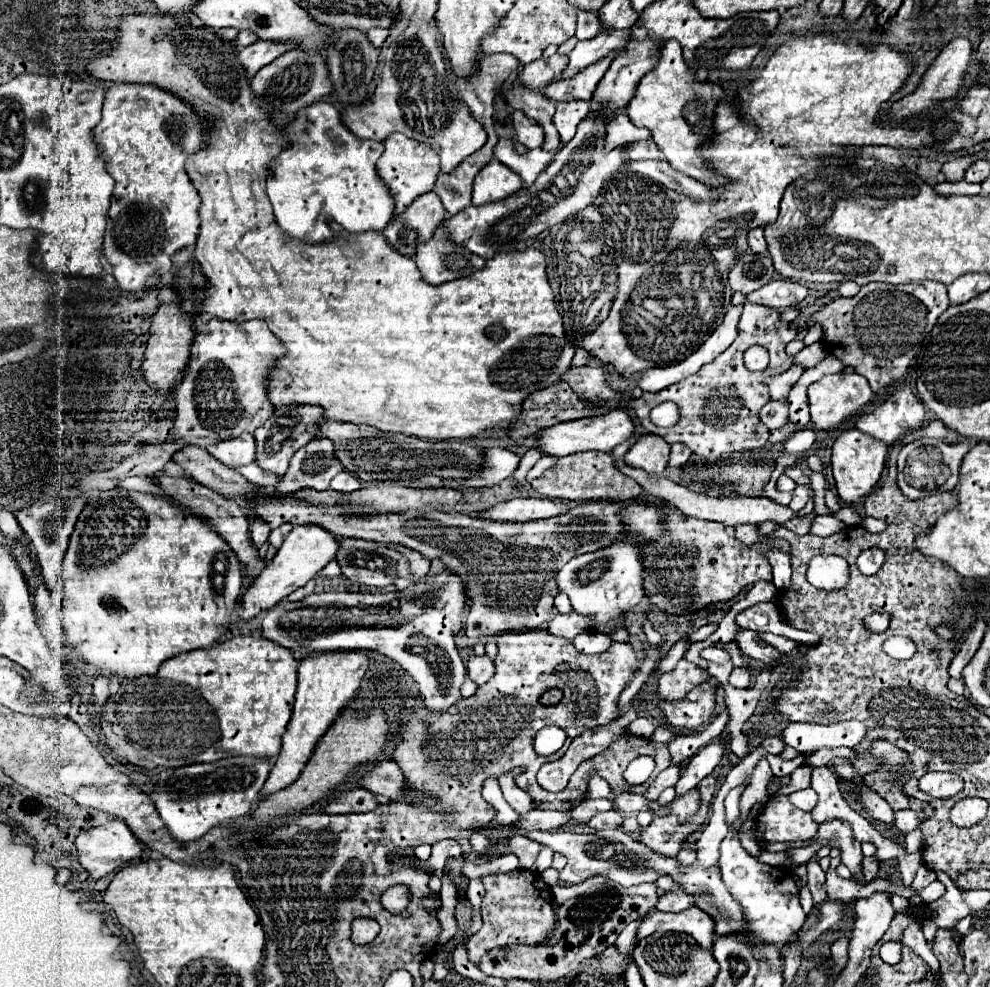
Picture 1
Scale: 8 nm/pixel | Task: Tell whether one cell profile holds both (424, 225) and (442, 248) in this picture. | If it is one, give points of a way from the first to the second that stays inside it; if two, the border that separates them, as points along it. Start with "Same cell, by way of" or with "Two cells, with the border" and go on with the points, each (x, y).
Two cells, with the border (413, 257), (416, 255), (418, 248), (427, 244), (432, 239), (432, 236), (435, 236), (436, 230), (443, 225)

